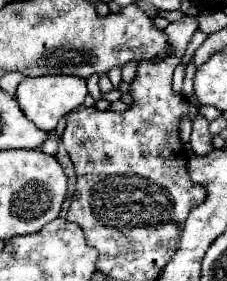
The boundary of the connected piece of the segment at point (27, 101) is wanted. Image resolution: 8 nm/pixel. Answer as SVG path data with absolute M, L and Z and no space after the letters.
M38 76L38 78L24 78L18 84L16 90L16 102L24 116L32 120L40 130L52 130L56 128L58 120L66 114L84 104L84 96L88 94L86 90L86 80L84 78L72 78L72 76Z

